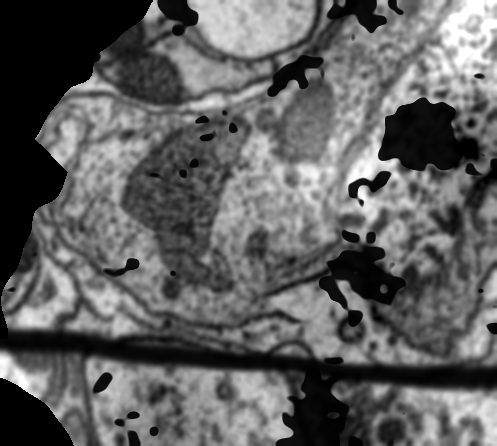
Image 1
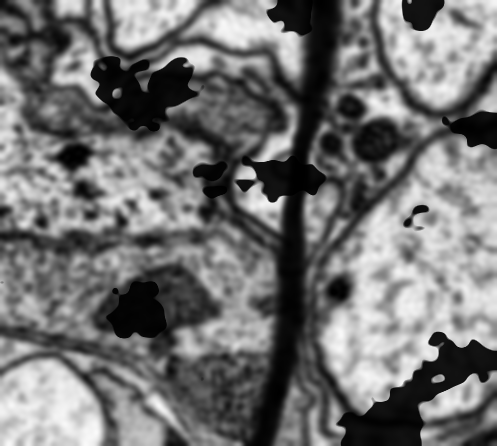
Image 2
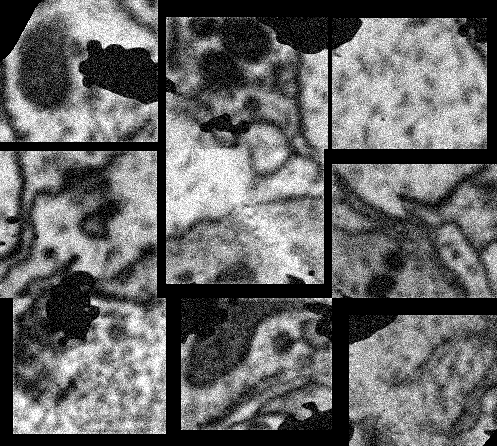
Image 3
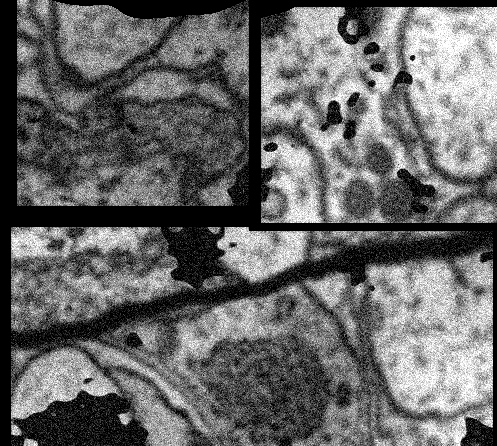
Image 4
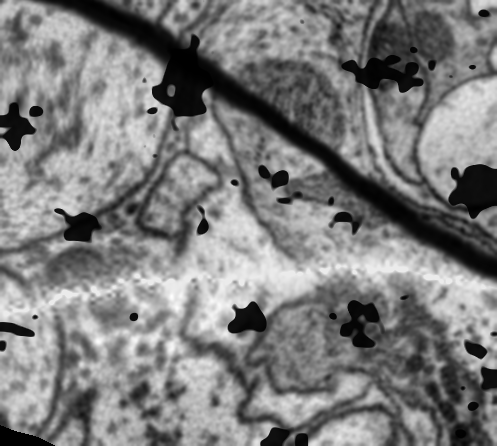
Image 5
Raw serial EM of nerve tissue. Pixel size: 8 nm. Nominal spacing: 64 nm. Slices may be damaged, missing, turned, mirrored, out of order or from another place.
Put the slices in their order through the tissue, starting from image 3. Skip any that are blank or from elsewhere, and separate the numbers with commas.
3, 5, 4, 2, 1

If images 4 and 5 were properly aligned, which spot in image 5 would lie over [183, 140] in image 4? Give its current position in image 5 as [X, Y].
[306, 346]

